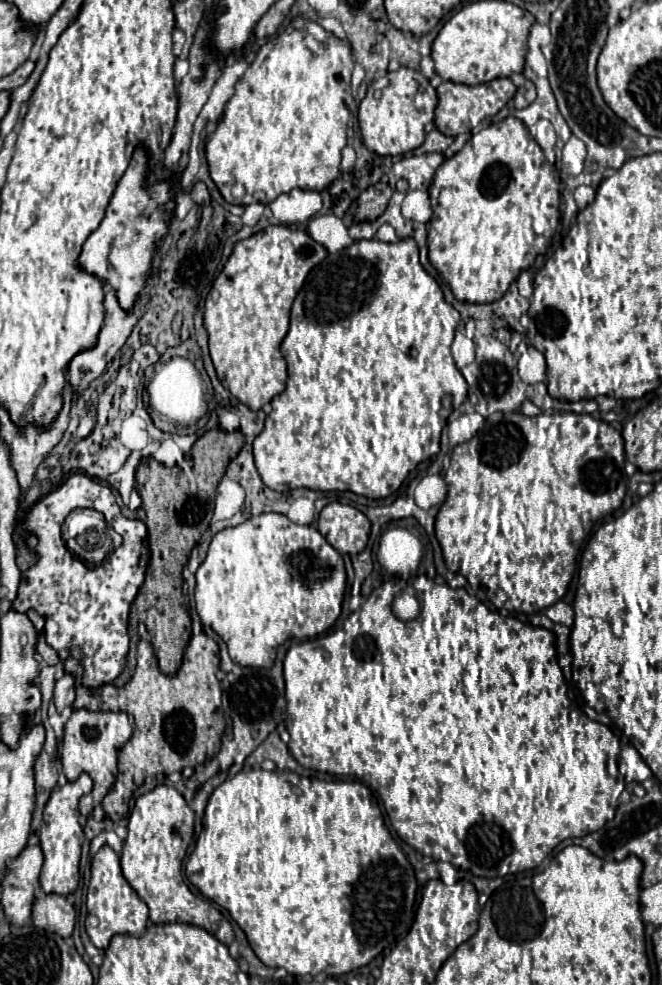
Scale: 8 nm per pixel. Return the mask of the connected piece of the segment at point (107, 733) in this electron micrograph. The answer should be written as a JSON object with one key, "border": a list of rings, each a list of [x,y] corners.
{"border":[[[79,709],[73,711],[65,725],[65,737],[61,747],[61,765],[63,775],[67,781],[75,781],[81,773],[89,773],[93,779],[93,801],[95,805],[101,803],[101,799],[107,795],[107,791],[115,783],[117,775],[117,753],[119,749],[129,741],[133,733],[133,727],[129,723],[127,713],[111,713],[111,711],[87,711]]]}

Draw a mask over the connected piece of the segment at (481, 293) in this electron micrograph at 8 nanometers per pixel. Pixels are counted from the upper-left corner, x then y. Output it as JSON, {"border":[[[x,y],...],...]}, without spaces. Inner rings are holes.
{"border":[[[507,117],[507,119],[499,121],[499,123],[489,125],[487,129],[481,129],[479,133],[475,133],[465,143],[463,151],[455,153],[447,161],[443,161],[443,165],[439,165],[439,169],[435,171],[435,179],[433,179],[431,187],[429,187],[431,205],[433,205],[433,217],[429,221],[429,239],[427,239],[427,245],[429,245],[429,261],[447,279],[453,295],[459,301],[467,301],[467,303],[491,303],[491,301],[497,301],[499,297],[503,297],[503,293],[519,277],[521,271],[533,267],[535,257],[545,253],[560,222],[561,212],[559,205],[561,205],[561,195],[559,185],[559,178],[555,175],[555,167],[545,159],[541,147],[531,139],[531,135],[529,135],[527,127],[523,125],[523,121],[519,121],[515,117]]]}

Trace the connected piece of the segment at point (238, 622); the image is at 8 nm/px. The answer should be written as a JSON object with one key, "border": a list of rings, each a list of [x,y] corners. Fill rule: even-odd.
{"border":[[[261,513],[257,517],[247,519],[245,523],[237,525],[237,527],[227,527],[227,529],[219,531],[213,537],[213,541],[211,541],[207,557],[199,565],[199,569],[195,573],[195,579],[194,600],[201,621],[209,623],[213,627],[213,631],[227,643],[229,657],[237,665],[241,665],[241,667],[265,667],[265,669],[269,669],[273,665],[275,655],[277,655],[277,647],[281,643],[285,643],[287,639],[311,639],[311,637],[317,637],[319,633],[327,631],[337,621],[337,617],[341,615],[341,603],[343,603],[343,593],[345,593],[345,583],[347,583],[345,565],[343,565],[343,557],[339,555],[339,551],[335,551],[315,527],[297,525],[297,523],[289,521],[285,515],[281,515],[281,513]]]}

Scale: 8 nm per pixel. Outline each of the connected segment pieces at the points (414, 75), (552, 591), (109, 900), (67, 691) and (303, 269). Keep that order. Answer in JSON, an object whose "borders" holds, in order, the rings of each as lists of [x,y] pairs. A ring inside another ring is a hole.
{"borders":[[[[399,67],[375,79],[359,105],[359,127],[363,143],[377,155],[403,155],[417,149],[425,139],[425,125],[433,121],[437,93],[429,81],[415,69]]],[[[515,411],[515,413],[495,413],[495,415],[489,415],[485,419],[485,425],[477,431],[477,435],[473,439],[453,447],[451,463],[449,463],[449,469],[445,471],[447,499],[437,513],[435,535],[441,543],[447,569],[467,577],[467,581],[473,589],[483,587],[489,593],[487,595],[489,603],[493,603],[497,609],[507,607],[507,609],[515,609],[515,611],[523,611],[523,613],[537,613],[537,611],[543,611],[543,609],[551,607],[553,603],[557,603],[565,595],[567,585],[571,583],[573,573],[577,571],[581,545],[585,543],[593,525],[622,505],[623,495],[625,495],[625,481],[627,481],[625,471],[623,471],[623,465],[625,465],[623,439],[615,431],[611,435],[617,435],[617,437],[613,437],[617,441],[607,443],[607,449],[603,449],[603,445],[599,443],[599,425],[601,425],[601,421],[595,419],[589,413],[579,413],[579,415],[577,413],[539,413],[535,417],[527,417],[519,411]]],[[[101,847],[99,853],[93,857],[91,863],[91,881],[89,881],[87,893],[87,921],[85,921],[85,929],[93,945],[97,949],[107,949],[109,941],[113,935],[117,933],[125,933],[131,937],[141,937],[147,931],[147,905],[139,899],[139,895],[135,893],[135,889],[127,883],[127,879],[121,873],[121,865],[119,865],[119,855],[111,849],[111,847]]],[[[65,673],[61,679],[57,679],[53,701],[55,701],[55,707],[59,713],[67,705],[73,705],[73,701],[75,701],[75,675],[73,673]]],[[[285,225],[267,227],[235,245],[227,265],[217,277],[209,297],[205,299],[205,329],[209,333],[209,351],[219,381],[251,411],[259,411],[275,395],[285,391],[287,365],[279,351],[289,331],[289,311],[307,273],[327,257],[327,249],[315,243],[305,231],[291,231]]]]}

